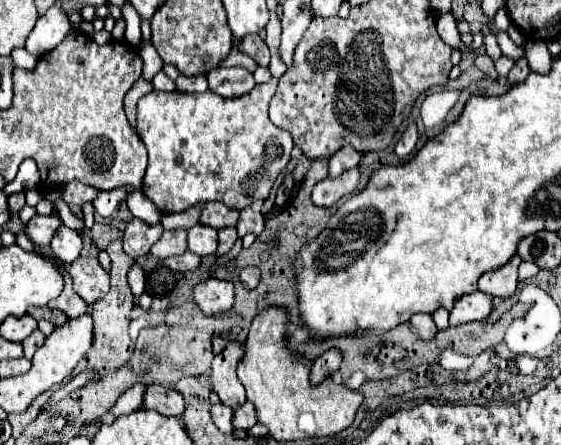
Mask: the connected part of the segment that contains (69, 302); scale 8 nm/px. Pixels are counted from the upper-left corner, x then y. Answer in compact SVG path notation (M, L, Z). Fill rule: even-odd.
M70 281L66 283L64 291L60 293L60 297L54 299L52 303L48 303L48 307L50 307L50 309L60 309L60 311L64 311L70 319L76 319L76 317L84 315L86 309L88 309L88 305L74 293Z

